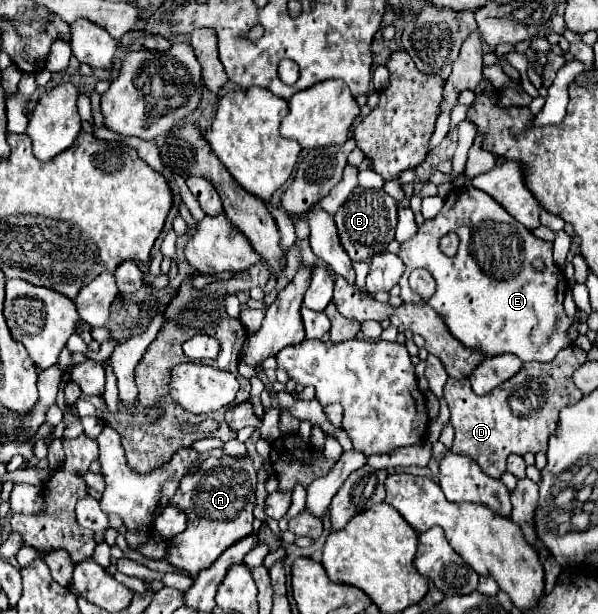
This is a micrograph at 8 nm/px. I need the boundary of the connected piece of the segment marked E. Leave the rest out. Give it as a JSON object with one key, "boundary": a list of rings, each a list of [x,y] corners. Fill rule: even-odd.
{"boundary":[[[470,184],[462,188],[454,188],[446,196],[438,216],[434,220],[426,220],[418,228],[418,234],[412,240],[400,244],[398,256],[406,264],[406,270],[400,278],[400,288],[402,288],[400,298],[404,302],[412,302],[412,304],[426,302],[428,306],[432,306],[444,318],[454,338],[458,338],[464,346],[472,350],[480,350],[480,354],[484,356],[514,354],[522,362],[530,362],[530,360],[550,362],[562,348],[570,344],[566,330],[570,328],[572,320],[562,310],[564,294],[568,290],[568,280],[552,260],[552,244],[536,238],[518,220],[514,220],[502,206],[498,206],[498,202],[494,202],[486,192]],[[446,232],[456,232],[460,236],[460,248],[454,258],[448,258],[438,248],[438,240]],[[538,258],[542,258],[544,270],[536,270],[532,266],[532,262]],[[416,268],[426,268],[436,278],[438,284],[436,294],[428,300],[414,294],[412,288],[408,286],[408,276]]]}

